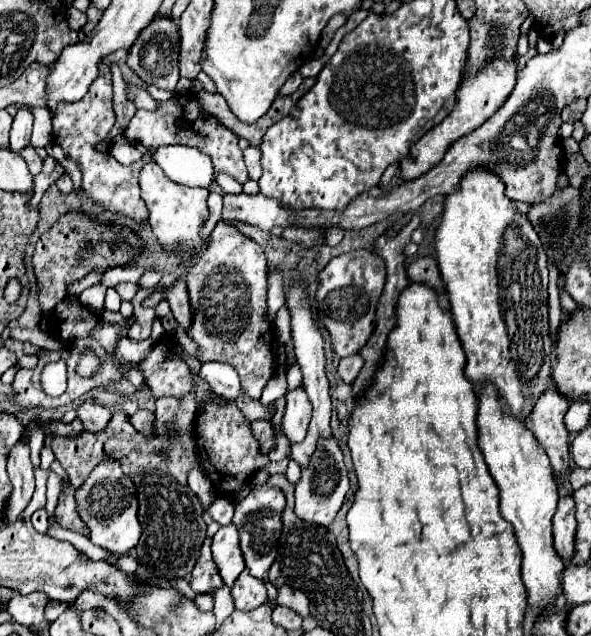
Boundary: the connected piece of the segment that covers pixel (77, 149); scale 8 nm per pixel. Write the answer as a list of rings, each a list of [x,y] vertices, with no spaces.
[[[101,64],[99,66],[99,76],[91,84],[89,92],[85,94],[83,100],[75,104],[65,104],[61,102],[53,114],[53,140],[67,152],[67,158],[79,162],[81,172],[83,172],[83,190],[97,200],[101,206],[107,210],[115,210],[121,214],[127,214],[135,218],[137,222],[145,222],[149,216],[149,210],[145,202],[141,200],[141,190],[139,190],[139,170],[143,164],[153,160],[149,154],[145,154],[139,162],[131,166],[119,164],[111,154],[101,154],[95,152],[95,144],[105,140],[109,130],[115,124],[115,112],[113,112],[113,92],[111,92],[111,70]]]

